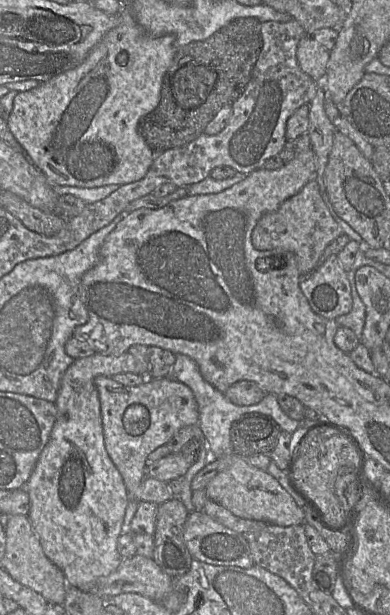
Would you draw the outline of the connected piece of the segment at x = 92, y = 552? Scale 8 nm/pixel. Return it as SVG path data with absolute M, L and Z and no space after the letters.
M129 352L118 356L94 354L76 359L64 373L57 399L57 415L50 439L41 452L25 485L30 498L28 518L47 558L64 574L67 583L89 592L94 583L115 571L123 562L117 543L124 529L124 516L129 493L123 478L109 457L104 443L101 407L94 380L97 376L112 377L121 373L140 375L141 363Z

